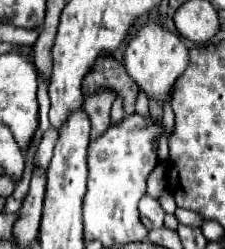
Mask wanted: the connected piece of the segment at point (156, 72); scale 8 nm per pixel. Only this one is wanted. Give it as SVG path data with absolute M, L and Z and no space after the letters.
M145 21L137 33L127 43L127 49L123 53L123 65L127 73L137 81L139 89L143 89L149 97L157 97L161 103L165 101L169 89L175 85L175 81L183 75L189 63L189 51L183 45L183 41L167 31L163 25L155 21Z

